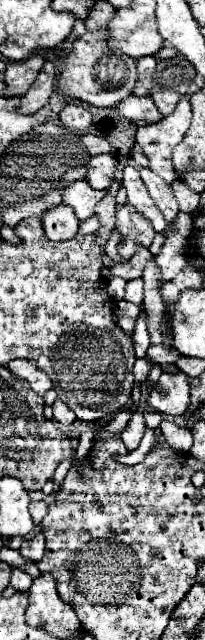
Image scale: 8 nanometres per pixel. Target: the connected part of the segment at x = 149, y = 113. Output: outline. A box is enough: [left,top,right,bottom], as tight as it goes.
[114,95,162,123]

